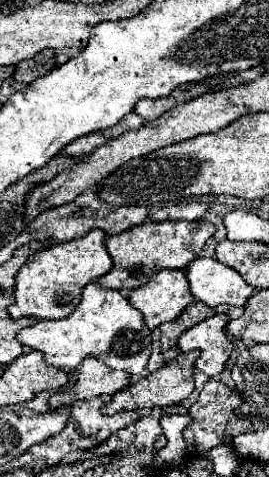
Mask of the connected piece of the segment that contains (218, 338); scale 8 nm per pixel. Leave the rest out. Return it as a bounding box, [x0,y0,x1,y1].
[177,313,233,377]

